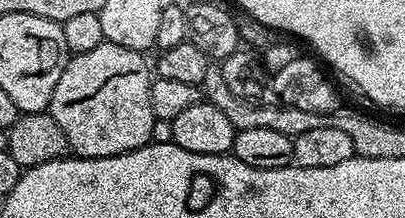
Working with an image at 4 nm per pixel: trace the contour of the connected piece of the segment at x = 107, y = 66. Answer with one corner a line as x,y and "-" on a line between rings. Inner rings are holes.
106,41
89,53
68,58
65,73
53,89
49,114
61,125
68,148
78,158
113,157
152,142
156,120
149,101
153,71
143,59
138,51

